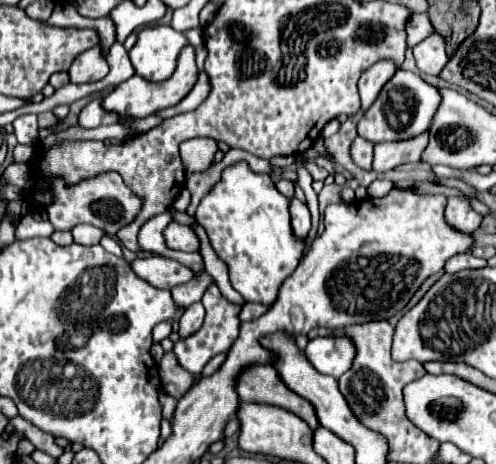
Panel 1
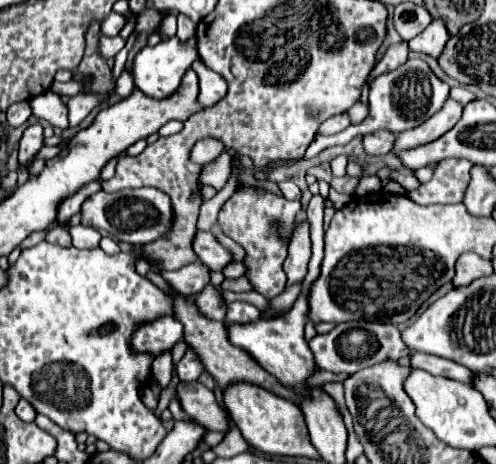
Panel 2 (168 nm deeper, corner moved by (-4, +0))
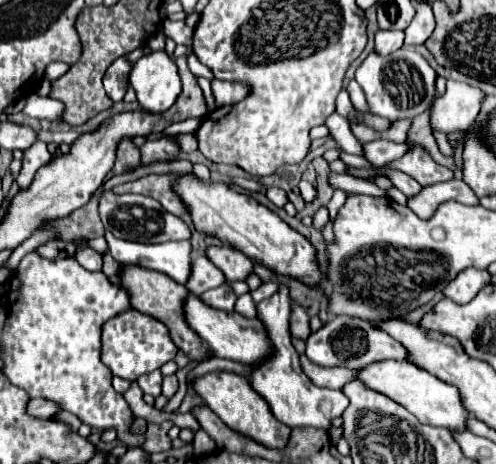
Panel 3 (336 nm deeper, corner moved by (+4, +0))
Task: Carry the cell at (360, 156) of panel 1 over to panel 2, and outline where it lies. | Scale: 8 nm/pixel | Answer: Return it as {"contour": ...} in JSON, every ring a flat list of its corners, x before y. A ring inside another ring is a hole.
{"contour":[[378,130,364,136,364,150,368,154,388,154,396,142,396,134,388,130]]}

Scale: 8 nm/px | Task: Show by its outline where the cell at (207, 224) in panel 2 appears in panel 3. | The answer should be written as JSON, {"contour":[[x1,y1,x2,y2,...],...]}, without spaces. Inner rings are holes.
{"contour":[[108,190,100,198,98,214,100,214,104,228,122,240,160,244,160,242,170,242,170,240,190,240,192,236,190,226,182,218,168,214,160,206,160,202,156,202,154,198,142,196,142,194,114,194]]}

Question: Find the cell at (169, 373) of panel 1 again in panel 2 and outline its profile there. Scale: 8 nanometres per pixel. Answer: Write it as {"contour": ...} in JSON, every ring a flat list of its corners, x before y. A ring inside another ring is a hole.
{"contour":[[188,382,178,384,178,398,182,404,182,410,190,414,206,432,216,430,226,434,230,430,226,412,216,402,214,392,210,392,200,382]]}

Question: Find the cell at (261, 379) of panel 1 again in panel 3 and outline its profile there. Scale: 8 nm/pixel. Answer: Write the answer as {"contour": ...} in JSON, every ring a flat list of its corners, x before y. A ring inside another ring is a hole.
{"contour":[[130,266,122,270,122,286,128,290,130,294,130,304,132,308,154,316,156,320,160,320,162,324,166,324,166,328,170,330,172,342,190,358,196,362,204,362,210,358,210,350,208,346,204,346,200,342,200,336,188,326,186,318,184,318,184,302,188,298,188,290,184,284,178,284,176,280,168,278,162,272,154,272,154,270,146,270,140,266]]}

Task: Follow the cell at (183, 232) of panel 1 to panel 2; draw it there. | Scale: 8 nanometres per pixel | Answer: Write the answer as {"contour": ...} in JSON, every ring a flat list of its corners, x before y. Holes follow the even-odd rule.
{"contour":[[198,232,194,250,198,260,202,260,206,266,218,272,222,272,232,262,232,252,228,252,212,232]]}

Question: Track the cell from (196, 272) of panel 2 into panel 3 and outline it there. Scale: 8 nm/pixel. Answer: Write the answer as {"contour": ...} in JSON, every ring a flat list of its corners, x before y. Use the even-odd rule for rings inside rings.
{"contour":[[200,256,192,262,192,270,190,270,186,288,190,290,190,294,200,296,202,292,206,292,210,288,222,286,224,280,226,280,224,274,206,256]]}

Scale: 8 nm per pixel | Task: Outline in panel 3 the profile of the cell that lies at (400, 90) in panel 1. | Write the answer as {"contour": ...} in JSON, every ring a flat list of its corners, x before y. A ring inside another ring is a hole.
{"contour":[[400,48,396,54,382,58,378,54,370,54,362,66,356,70,356,82,366,94,366,102,372,114,394,120,414,118,426,112,436,94,436,72,430,64,414,50,414,48]]}

